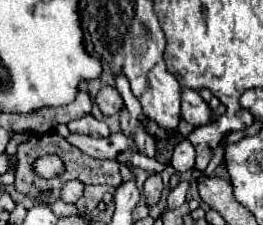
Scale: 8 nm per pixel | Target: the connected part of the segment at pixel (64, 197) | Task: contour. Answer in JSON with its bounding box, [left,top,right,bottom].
[60,180,84,204]

